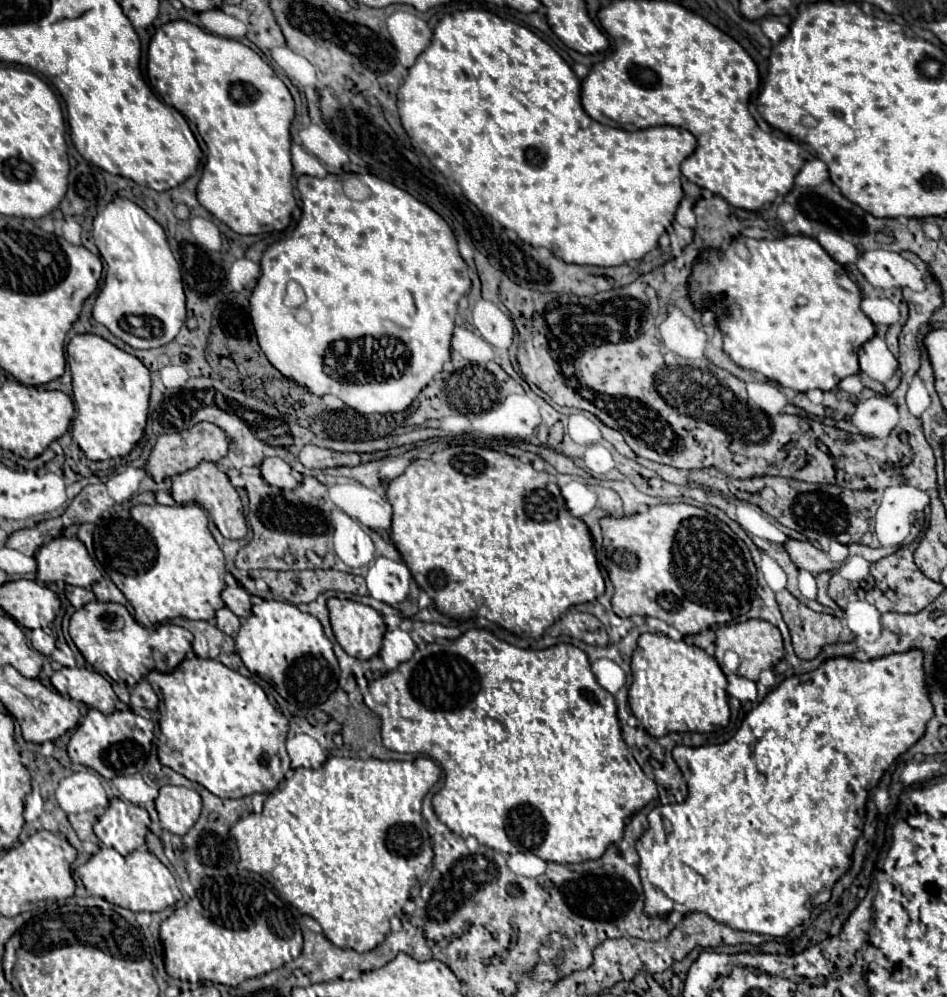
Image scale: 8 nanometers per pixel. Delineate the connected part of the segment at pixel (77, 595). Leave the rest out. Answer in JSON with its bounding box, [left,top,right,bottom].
[65,585,95,609]

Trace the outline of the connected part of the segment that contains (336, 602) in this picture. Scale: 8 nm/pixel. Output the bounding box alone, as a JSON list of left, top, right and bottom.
[327,597,387,659]

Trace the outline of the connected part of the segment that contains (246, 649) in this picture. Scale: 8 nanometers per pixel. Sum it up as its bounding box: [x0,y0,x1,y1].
[235,601,339,709]

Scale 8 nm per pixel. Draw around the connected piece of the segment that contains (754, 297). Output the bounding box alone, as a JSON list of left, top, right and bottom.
[691,235,875,393]

